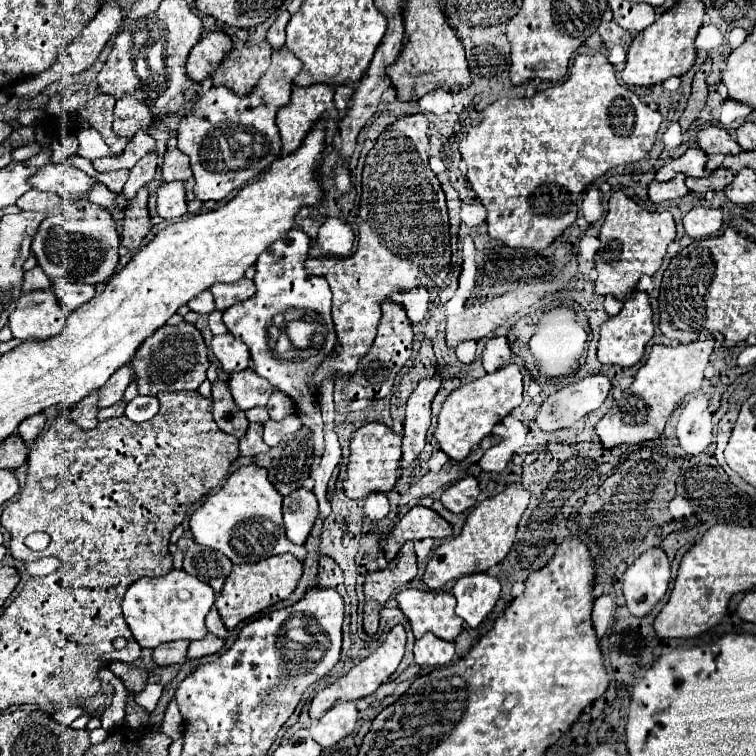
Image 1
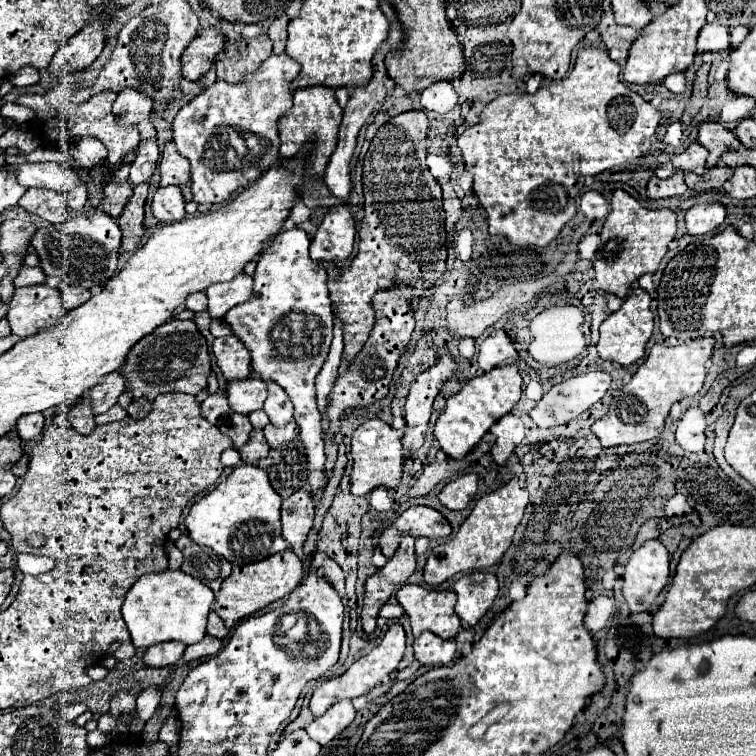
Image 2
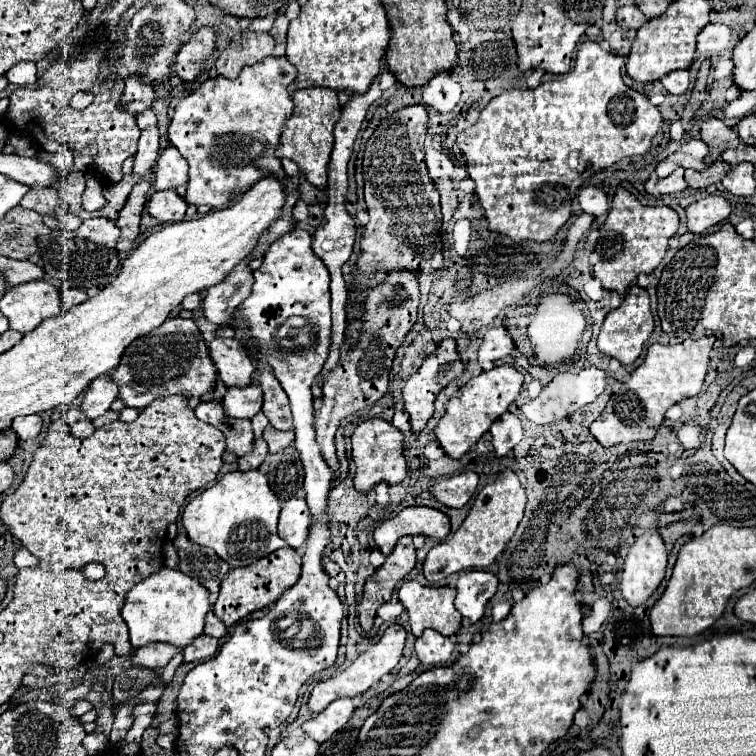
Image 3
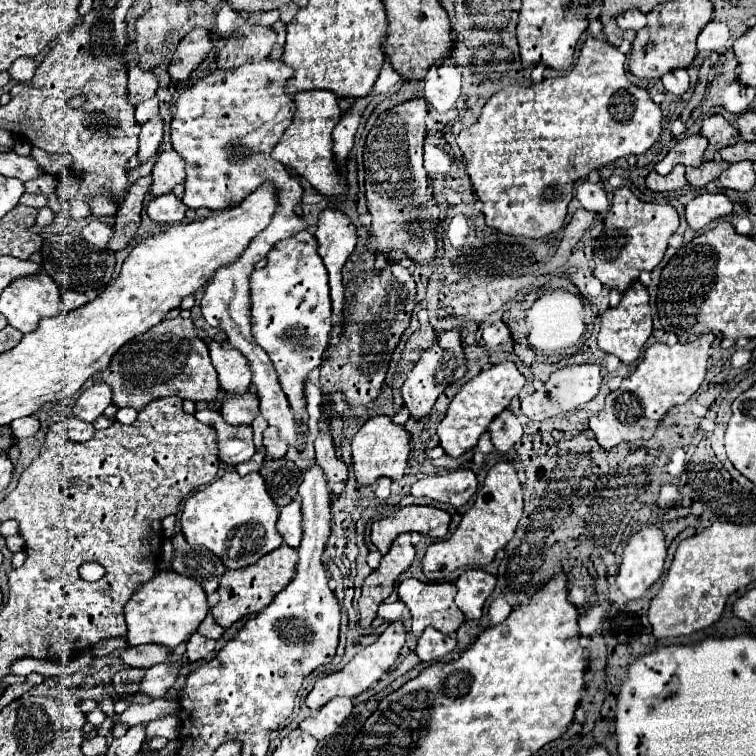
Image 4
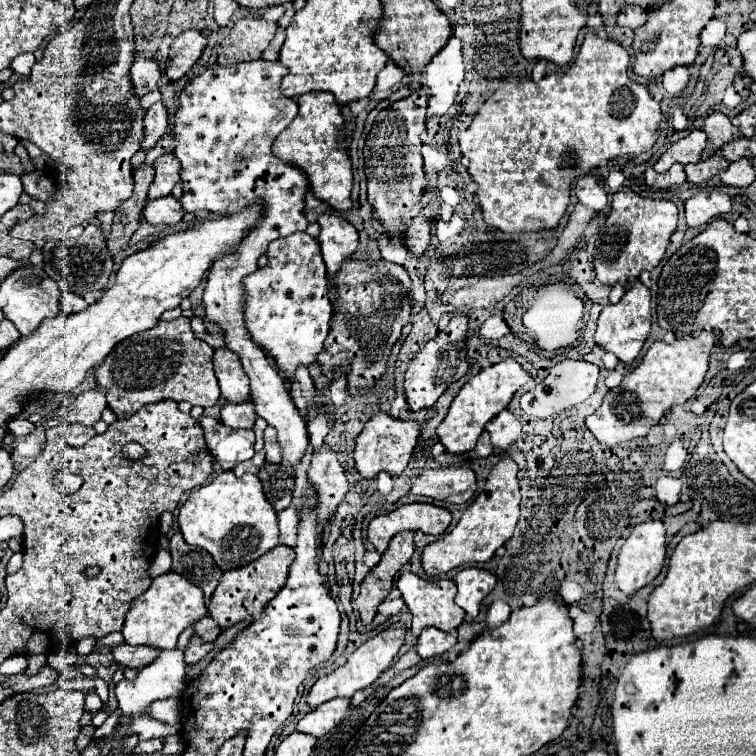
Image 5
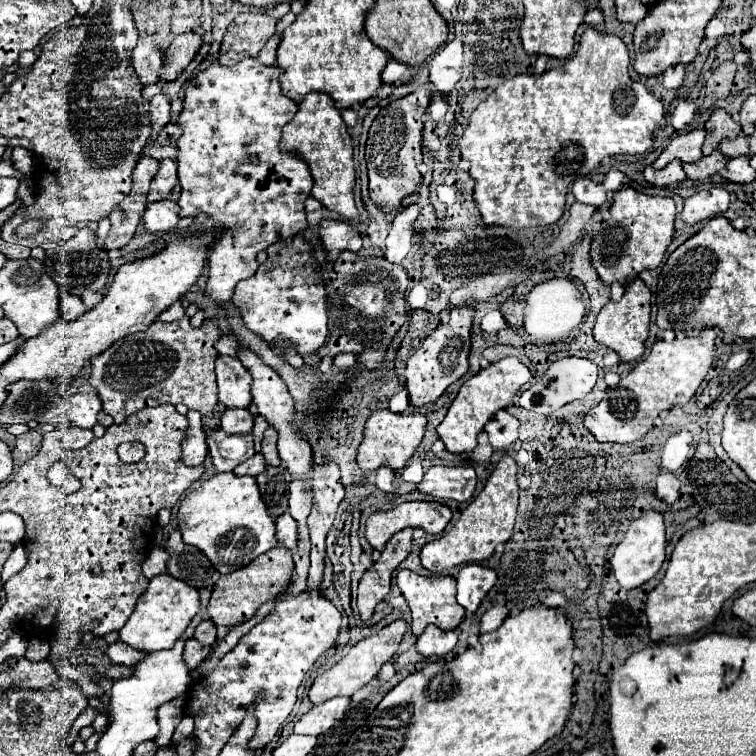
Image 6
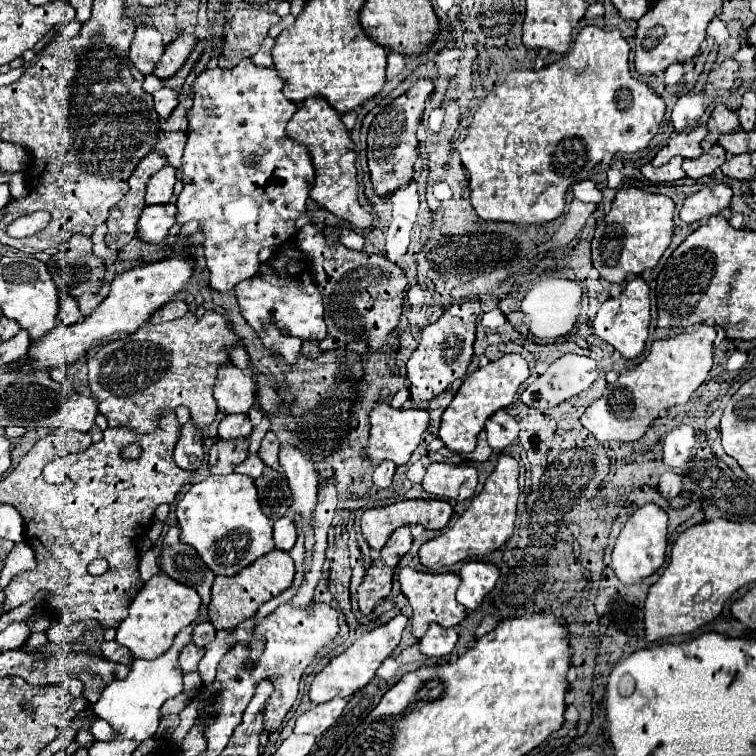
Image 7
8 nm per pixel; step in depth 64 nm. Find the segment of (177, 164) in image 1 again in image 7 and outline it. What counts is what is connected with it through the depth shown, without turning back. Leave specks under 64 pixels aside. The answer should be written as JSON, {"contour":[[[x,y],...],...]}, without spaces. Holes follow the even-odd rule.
{"contour":[[[164,166],[146,184],[146,204],[168,204],[172,198],[172,188],[176,182],[176,170]]]}

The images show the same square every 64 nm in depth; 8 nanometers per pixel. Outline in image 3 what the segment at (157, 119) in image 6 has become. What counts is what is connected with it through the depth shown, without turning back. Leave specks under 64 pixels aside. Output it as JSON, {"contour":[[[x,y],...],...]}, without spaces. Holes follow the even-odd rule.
{"contour":[[[158,126],[142,130],[140,140],[138,140],[138,152],[134,156],[134,172],[136,174],[148,174],[152,170],[152,166],[156,164],[156,160],[158,160],[158,140],[160,140]]]}

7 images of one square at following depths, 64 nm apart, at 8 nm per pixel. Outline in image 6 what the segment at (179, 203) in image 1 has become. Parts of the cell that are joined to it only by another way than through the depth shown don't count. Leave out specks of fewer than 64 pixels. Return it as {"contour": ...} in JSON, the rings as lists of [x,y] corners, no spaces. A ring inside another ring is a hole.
{"contour":[[[162,200],[162,202],[152,202],[146,206],[146,212],[144,212],[144,226],[150,234],[156,234],[156,232],[168,232],[172,230],[180,216],[178,216],[178,204],[172,202],[172,200]]]}

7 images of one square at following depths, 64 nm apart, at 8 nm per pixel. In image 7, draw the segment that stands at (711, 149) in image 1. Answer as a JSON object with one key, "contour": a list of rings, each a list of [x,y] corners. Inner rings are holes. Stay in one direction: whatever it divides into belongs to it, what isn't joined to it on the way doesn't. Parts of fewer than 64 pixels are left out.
{"contour":[[[716,104],[716,108],[712,110],[710,120],[708,120],[708,136],[702,140],[702,150],[706,152],[710,146],[714,146],[720,134],[736,132],[738,128],[740,128],[740,122],[738,122],[736,114],[730,108],[726,108],[724,104]]]}

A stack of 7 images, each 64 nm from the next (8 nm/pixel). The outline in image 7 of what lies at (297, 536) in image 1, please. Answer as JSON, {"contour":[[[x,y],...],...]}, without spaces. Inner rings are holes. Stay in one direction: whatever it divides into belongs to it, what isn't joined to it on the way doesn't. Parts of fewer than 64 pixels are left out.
{"contour":[[[288,516],[274,522],[274,542],[278,550],[286,550],[286,552],[292,550],[292,546],[296,544],[296,528]]]}

